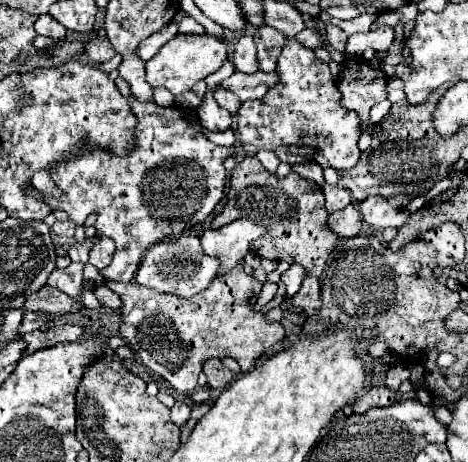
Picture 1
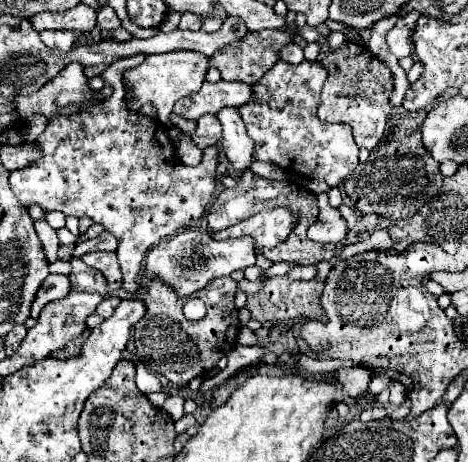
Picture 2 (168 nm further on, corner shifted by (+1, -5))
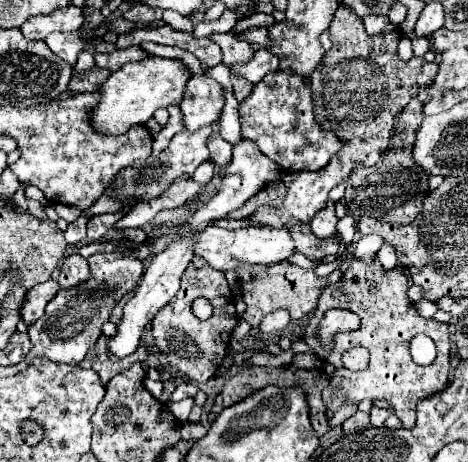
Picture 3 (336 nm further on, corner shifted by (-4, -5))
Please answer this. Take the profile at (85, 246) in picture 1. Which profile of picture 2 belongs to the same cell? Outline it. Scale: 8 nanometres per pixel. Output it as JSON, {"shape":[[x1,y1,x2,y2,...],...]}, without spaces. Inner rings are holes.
{"shape":[[103,231,103,233,101,233,99,237,95,237,95,239,87,239,87,241,83,241,83,243,77,243,73,257,81,257,81,255,85,255,87,251,115,251,117,245,119,245,117,237,115,237,113,233,109,233,109,231]]}

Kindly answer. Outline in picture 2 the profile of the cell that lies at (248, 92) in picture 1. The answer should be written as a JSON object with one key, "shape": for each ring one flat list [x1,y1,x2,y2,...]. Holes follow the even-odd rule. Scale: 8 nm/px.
{"shape":[[205,81,195,95,179,99,175,103,175,113,197,121,205,113,217,115,223,107,239,107,251,99,251,87,245,83,231,83,231,81]]}

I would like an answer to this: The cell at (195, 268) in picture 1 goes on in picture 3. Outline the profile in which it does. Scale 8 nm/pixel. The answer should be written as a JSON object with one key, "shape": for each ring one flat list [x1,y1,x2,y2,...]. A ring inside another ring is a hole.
{"shape":[[208,227,194,235,194,255,202,257,206,265,216,271,232,271,240,263,280,263,294,253,294,243,288,229,262,229,262,227,242,227,238,231,226,231,218,227]]}

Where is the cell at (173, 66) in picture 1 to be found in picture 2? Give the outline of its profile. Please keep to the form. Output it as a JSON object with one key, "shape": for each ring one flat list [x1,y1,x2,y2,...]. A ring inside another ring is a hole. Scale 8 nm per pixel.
{"shape":[[173,51,173,53,161,53,161,55,147,55,141,65,127,69,123,73,125,83,131,89,131,101,129,101,127,109,139,111,145,103,151,103,157,109,161,123,167,125,173,105,181,97,187,97,187,95,199,91,201,83,205,81,207,67,209,67,209,59,195,51]]}

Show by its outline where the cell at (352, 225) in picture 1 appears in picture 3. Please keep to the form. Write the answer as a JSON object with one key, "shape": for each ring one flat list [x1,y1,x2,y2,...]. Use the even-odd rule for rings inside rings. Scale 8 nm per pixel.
{"shape":[[328,201,326,207,310,221,310,227,318,239,334,239,338,235,336,223,338,223,338,217,334,215,334,203]]}

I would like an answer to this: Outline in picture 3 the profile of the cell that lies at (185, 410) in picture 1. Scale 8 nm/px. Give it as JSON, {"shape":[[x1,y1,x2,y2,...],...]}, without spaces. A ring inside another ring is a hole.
{"shape":[[188,421,188,423,182,425,182,431,180,433,182,433,182,439,188,441,188,439,202,439,206,435,206,431,208,429,202,423,190,423]]}

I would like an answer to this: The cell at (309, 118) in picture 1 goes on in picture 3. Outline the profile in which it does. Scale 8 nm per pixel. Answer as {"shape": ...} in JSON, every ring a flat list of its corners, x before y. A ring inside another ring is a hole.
{"shape":[[274,71,268,73,260,83,256,83,250,97,244,99,244,103,240,103,240,123,242,137,252,139,260,147,260,151,272,161,276,161,284,171,320,171,326,167,332,155,336,155,336,151,344,147,344,143,340,143,340,139,334,133,326,133,318,127,312,113,312,91,308,79,292,71]]}

